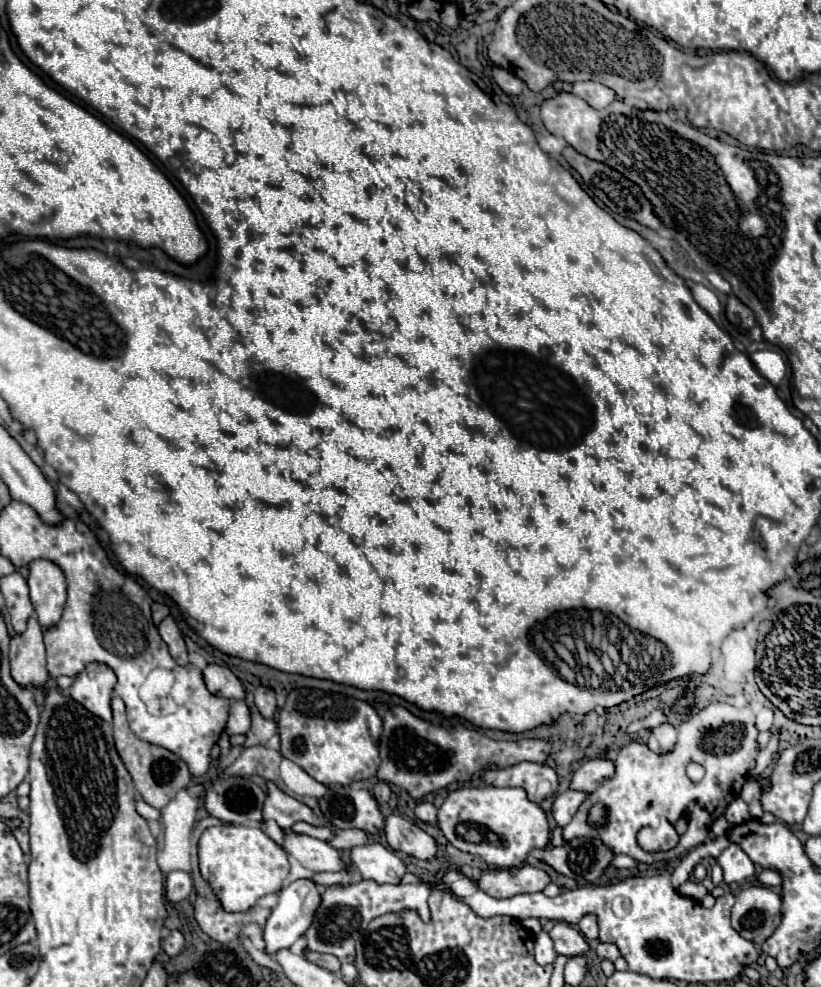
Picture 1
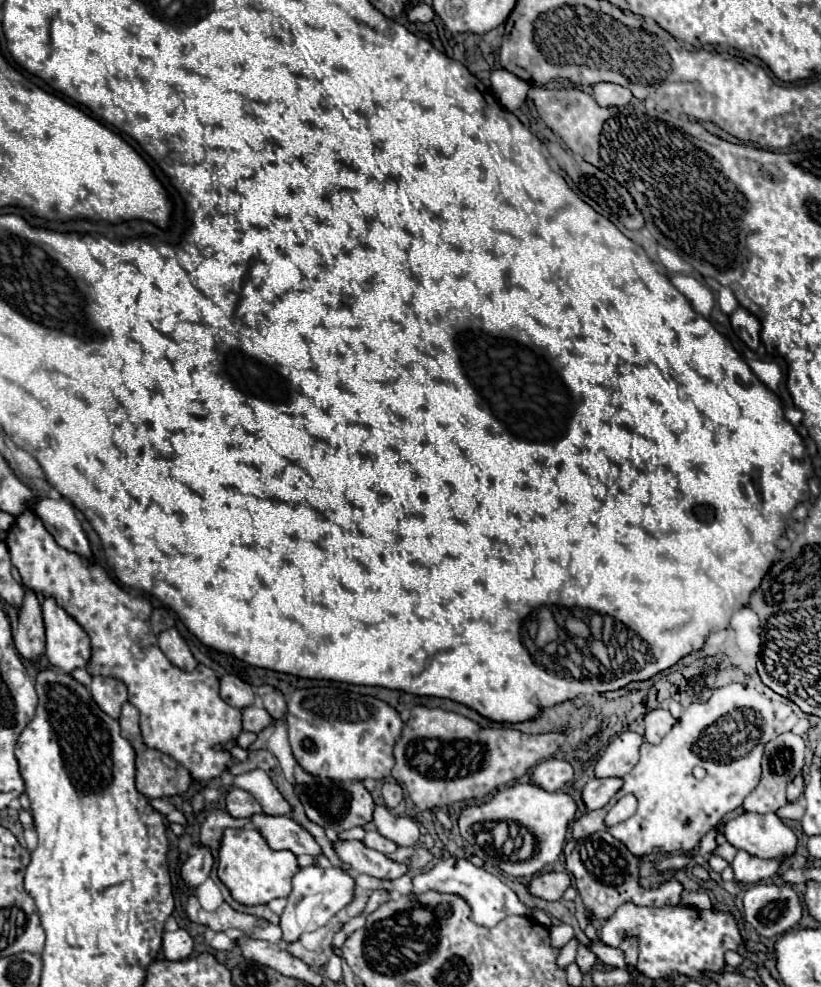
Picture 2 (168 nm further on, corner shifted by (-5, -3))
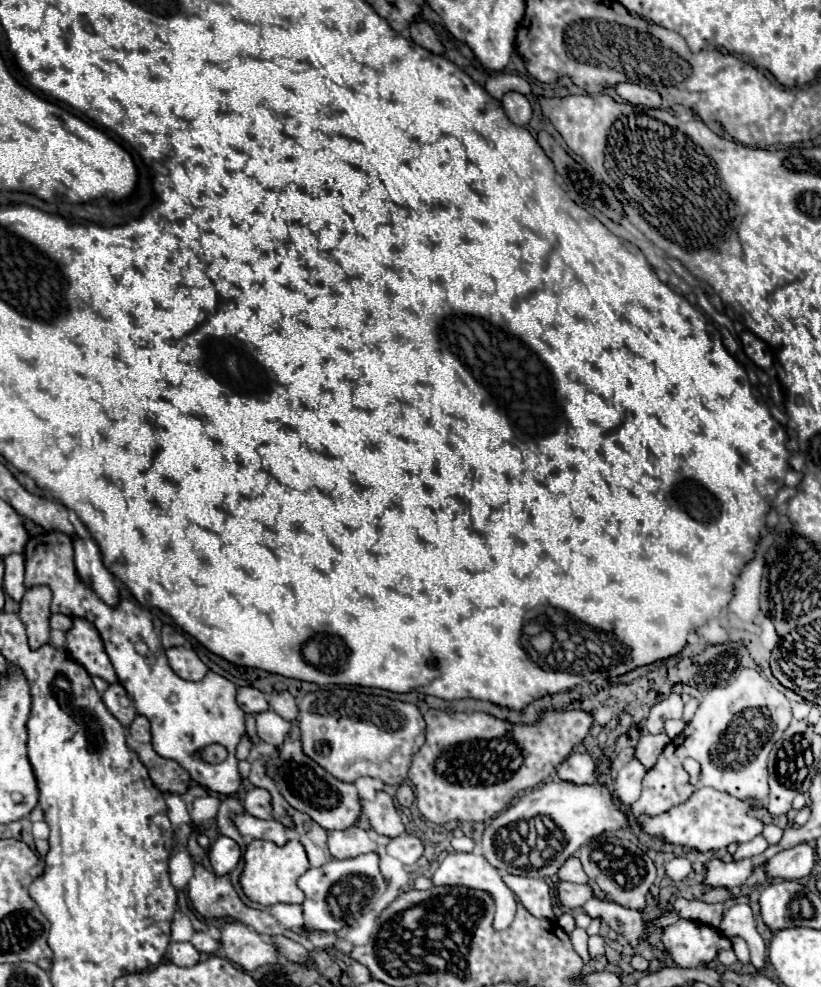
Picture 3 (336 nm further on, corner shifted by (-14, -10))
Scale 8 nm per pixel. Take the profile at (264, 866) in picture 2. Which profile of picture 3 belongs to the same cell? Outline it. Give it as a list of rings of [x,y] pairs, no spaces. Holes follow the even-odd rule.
[[[252,840],[246,846],[242,862],[244,866],[240,872],[240,886],[252,902],[258,902],[262,906],[274,906],[280,902],[302,904],[304,894],[296,886],[296,880],[310,868],[310,864],[300,842],[290,840],[286,846],[276,846],[268,840]]]

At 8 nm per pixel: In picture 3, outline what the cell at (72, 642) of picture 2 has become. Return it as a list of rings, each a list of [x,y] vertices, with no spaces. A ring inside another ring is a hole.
[[[72,618],[72,628],[66,630],[66,646],[64,652],[70,660],[76,660],[86,668],[90,676],[100,676],[106,682],[116,682],[114,668],[104,652],[104,644],[100,634],[88,620]]]

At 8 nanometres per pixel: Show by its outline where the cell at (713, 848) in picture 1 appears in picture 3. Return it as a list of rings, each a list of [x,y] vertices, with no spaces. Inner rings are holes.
[[[756,836],[754,840],[738,846],[738,850],[734,852],[734,860],[744,860],[748,856],[758,856],[760,852],[764,852],[764,848],[768,848],[768,842],[762,836]]]

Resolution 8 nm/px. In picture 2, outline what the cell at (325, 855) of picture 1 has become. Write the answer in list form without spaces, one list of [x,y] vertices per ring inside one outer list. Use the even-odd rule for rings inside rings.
[[[253,815],[255,829],[263,835],[271,849],[289,849],[295,855],[309,853],[313,857],[321,855],[321,847],[315,843],[311,833],[307,833],[299,823],[287,815]]]

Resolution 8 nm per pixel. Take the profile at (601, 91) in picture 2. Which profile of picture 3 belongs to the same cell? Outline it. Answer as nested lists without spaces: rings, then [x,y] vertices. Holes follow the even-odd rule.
[[[624,82],[624,84],[616,84],[614,90],[624,102],[632,106],[642,106],[642,108],[660,108],[662,106],[660,96],[650,88],[642,88],[638,84]]]

